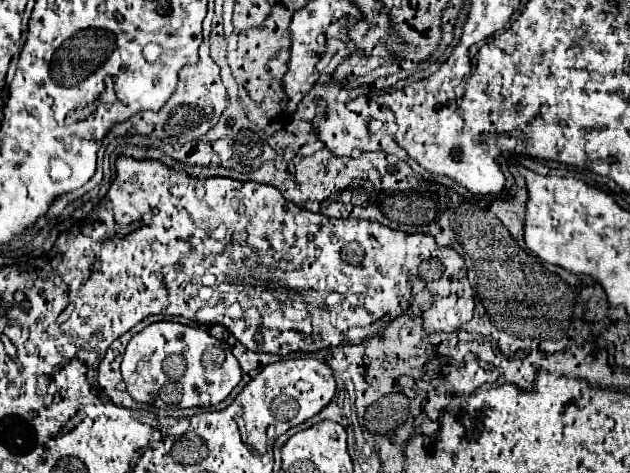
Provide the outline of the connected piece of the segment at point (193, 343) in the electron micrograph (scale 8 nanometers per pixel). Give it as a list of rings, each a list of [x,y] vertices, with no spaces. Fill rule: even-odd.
[[[160,321],[148,325],[130,339],[122,359],[122,377],[126,391],[138,403],[146,403],[156,409],[174,409],[206,407],[224,401],[240,383],[242,371],[228,345],[208,335],[208,331]]]

